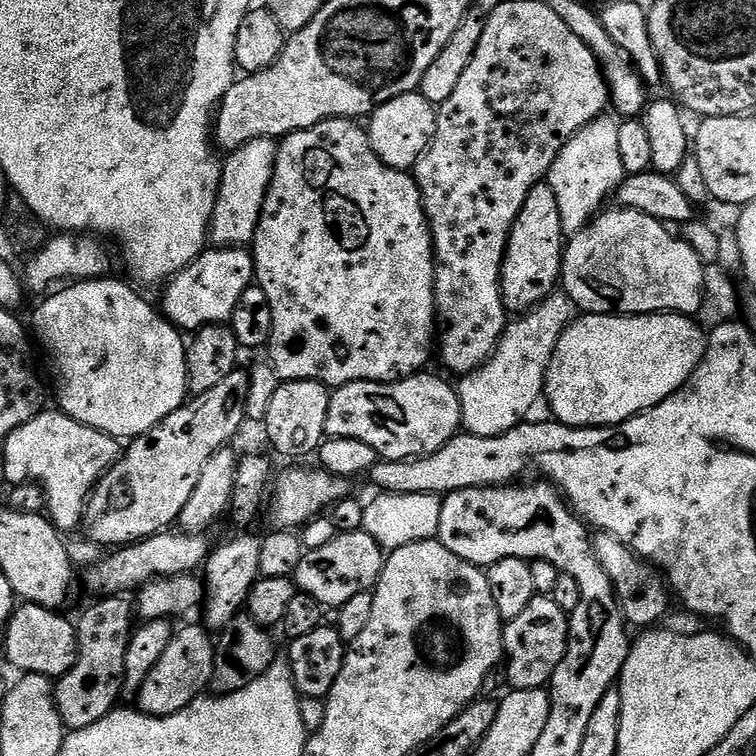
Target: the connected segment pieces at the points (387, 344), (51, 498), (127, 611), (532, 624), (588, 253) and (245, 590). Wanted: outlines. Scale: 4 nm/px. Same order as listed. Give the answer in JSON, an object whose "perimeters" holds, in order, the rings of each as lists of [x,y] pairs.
{"perimeters":[[[[352,118],[324,120],[312,128],[283,137],[276,150],[276,169],[264,199],[264,213],[258,222],[254,259],[255,283],[266,294],[266,302],[270,302],[270,314],[274,318],[272,333],[266,345],[269,356],[267,359],[279,379],[284,382],[313,380],[319,384],[327,384],[332,390],[359,380],[377,380],[383,384],[391,384],[394,380],[417,375],[423,369],[420,367],[434,356],[434,333],[438,328],[436,253],[432,250],[432,232],[428,229],[428,216],[424,212],[420,188],[416,185],[415,175],[399,168],[391,168],[380,161],[378,154],[374,154],[367,131],[356,124],[359,123]]],[[[42,410],[33,420],[18,426],[6,438],[4,452],[4,476],[9,485],[39,484],[44,489],[47,515],[61,533],[71,528],[79,529],[86,516],[89,499],[104,473],[121,455],[113,437],[79,424],[65,412]]],[[[108,594],[97,604],[92,604],[76,624],[76,664],[66,675],[59,677],[54,684],[56,709],[62,718],[65,729],[82,730],[86,726],[94,726],[98,718],[106,718],[106,714],[117,707],[124,690],[124,659],[128,649],[128,640],[132,637],[134,623],[134,604],[131,599],[120,594]]],[[[536,595],[518,614],[504,624],[504,656],[508,660],[508,680],[513,689],[544,688],[551,681],[558,662],[568,649],[569,613],[558,610],[551,596]]],[[[615,211],[597,215],[587,228],[567,241],[562,265],[562,288],[572,303],[581,313],[598,316],[679,312],[681,316],[695,317],[704,296],[705,261],[702,257],[679,235],[671,236],[668,233],[671,231],[659,220],[641,212]]],[[[236,536],[225,544],[220,544],[208,553],[206,563],[202,568],[204,581],[204,599],[202,601],[203,623],[213,633],[219,634],[224,631],[234,618],[245,611],[250,590],[261,579],[260,567],[258,566],[258,554],[260,553],[261,537]]]]}

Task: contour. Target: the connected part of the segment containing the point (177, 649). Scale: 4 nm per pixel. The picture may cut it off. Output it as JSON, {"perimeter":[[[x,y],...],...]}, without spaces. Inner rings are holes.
{"perimeter":[[[204,626],[199,627],[184,628],[181,632],[179,629],[173,635],[170,646],[166,646],[166,654],[162,654],[162,658],[158,658],[158,666],[154,666],[154,670],[150,670],[146,682],[142,682],[138,708],[144,715],[169,716],[174,714],[201,695],[206,686],[211,685],[212,663],[216,657],[216,649],[209,629]]]}

